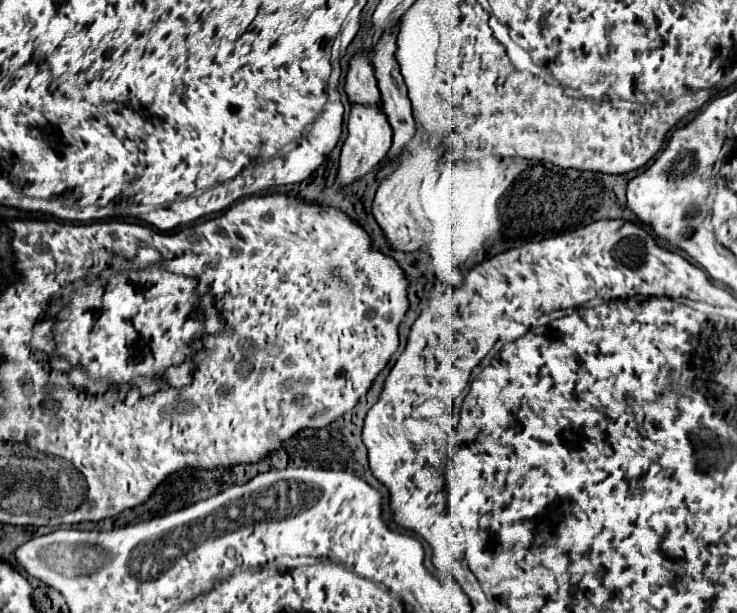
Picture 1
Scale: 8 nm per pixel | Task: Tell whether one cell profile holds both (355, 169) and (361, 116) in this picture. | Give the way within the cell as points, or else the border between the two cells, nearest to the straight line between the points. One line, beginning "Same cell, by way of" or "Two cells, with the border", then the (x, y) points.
Same cell, by way of (353, 162), (364, 151), (371, 135)

